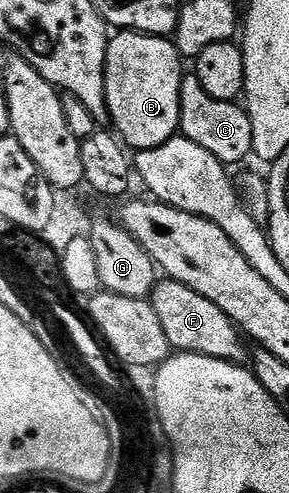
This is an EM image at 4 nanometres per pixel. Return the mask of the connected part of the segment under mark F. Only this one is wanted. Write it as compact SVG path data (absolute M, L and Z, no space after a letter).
M162 279L155 284L154 292L148 300L160 319L160 327L164 327L164 335L168 335L171 350L180 353L199 353L212 359L235 363L245 362L245 357L247 360L248 349L246 353L245 347L242 346L243 334L234 320L224 315L224 311L220 311L216 303L212 303L212 299L204 299L204 295L192 291L192 287L184 283Z

